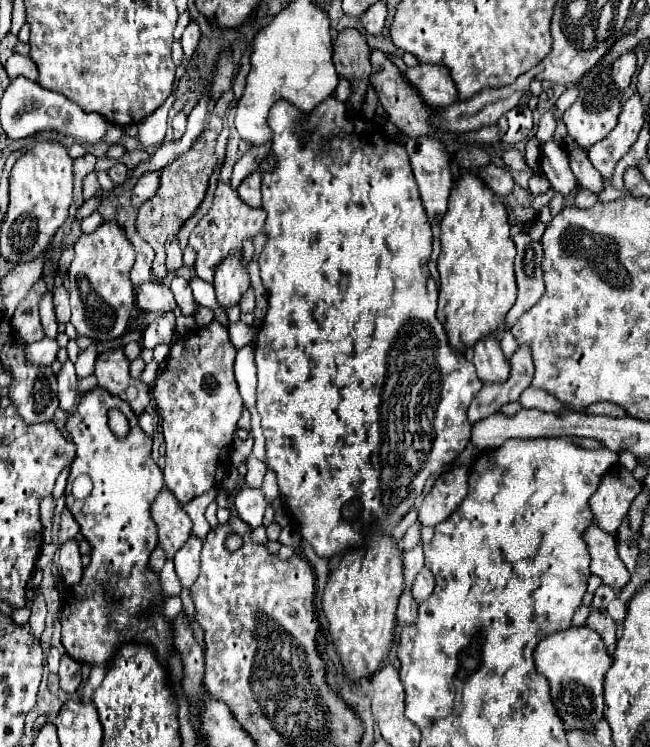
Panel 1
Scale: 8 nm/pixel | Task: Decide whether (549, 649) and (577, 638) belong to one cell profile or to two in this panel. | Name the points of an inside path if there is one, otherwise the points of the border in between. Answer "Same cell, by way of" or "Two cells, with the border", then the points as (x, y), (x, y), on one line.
Same cell, by way of (562, 646)

